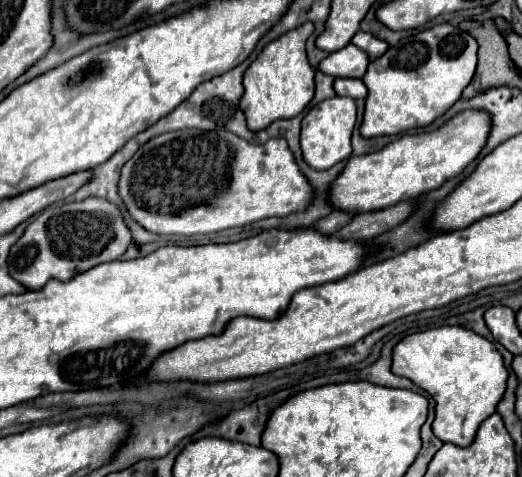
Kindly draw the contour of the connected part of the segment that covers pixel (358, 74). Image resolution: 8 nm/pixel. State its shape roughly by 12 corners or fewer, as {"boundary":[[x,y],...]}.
{"boundary":[[354,44],[328,54],[318,70],[362,78],[370,58]]}

